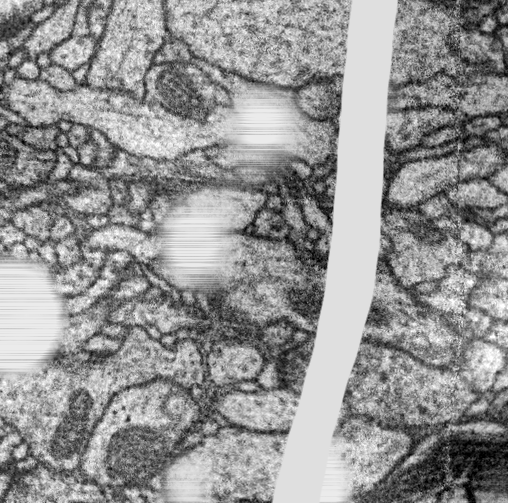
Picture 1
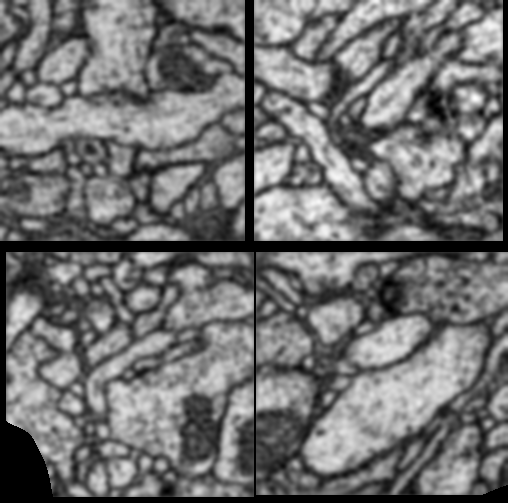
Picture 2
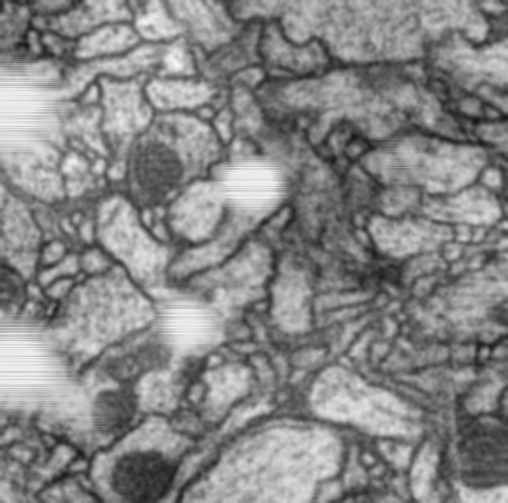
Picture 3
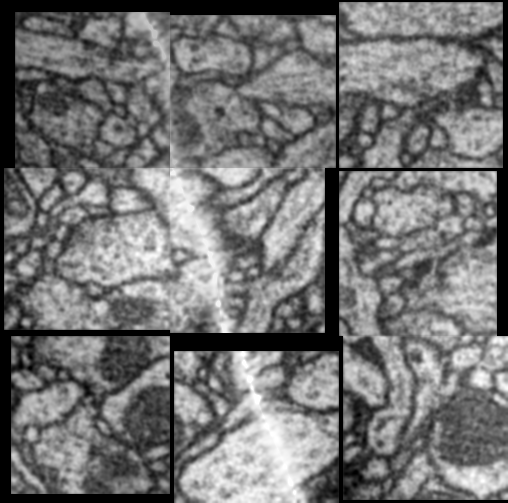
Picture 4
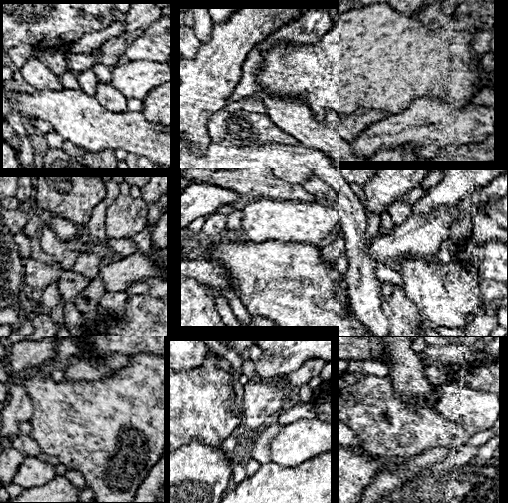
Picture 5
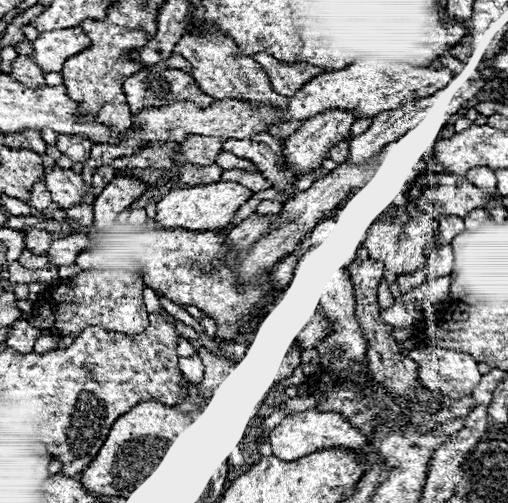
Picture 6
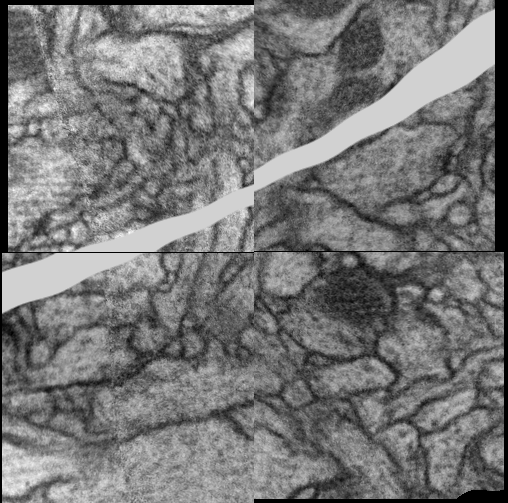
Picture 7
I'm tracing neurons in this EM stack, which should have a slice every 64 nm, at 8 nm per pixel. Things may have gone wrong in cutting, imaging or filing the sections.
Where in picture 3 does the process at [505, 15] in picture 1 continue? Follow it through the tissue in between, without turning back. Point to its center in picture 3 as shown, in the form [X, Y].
[489, 2]

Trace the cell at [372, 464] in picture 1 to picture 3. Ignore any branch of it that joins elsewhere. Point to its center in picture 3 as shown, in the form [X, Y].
[265, 474]

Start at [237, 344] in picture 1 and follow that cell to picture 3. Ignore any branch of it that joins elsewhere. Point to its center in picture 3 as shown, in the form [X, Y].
[229, 383]

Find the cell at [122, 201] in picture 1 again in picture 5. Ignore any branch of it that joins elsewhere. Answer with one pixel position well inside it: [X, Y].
[157, 209]

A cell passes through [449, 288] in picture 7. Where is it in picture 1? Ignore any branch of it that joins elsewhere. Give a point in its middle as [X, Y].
[94, 199]

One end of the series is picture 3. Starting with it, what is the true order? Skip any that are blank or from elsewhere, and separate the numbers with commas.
3, 7, 4, 6, 5, 2, 1

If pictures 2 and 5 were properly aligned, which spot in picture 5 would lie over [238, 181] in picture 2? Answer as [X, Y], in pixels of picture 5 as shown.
[277, 224]

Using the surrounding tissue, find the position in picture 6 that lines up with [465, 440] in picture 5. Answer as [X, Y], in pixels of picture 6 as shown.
[457, 407]

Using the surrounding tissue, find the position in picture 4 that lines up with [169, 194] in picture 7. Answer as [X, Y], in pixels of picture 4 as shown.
[350, 262]

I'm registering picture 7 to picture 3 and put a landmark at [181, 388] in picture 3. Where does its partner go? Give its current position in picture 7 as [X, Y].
[287, 83]

